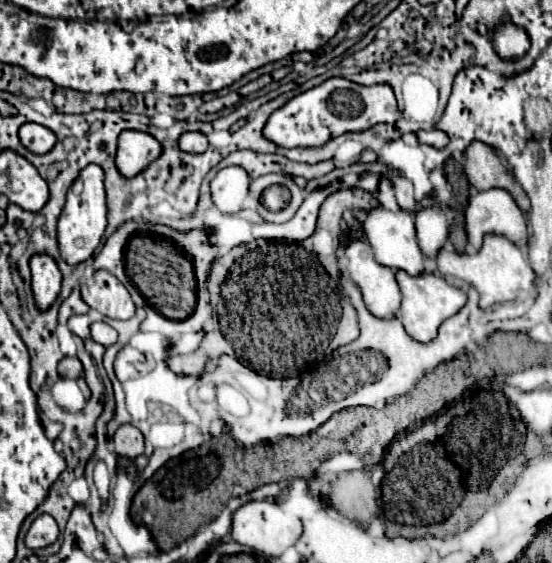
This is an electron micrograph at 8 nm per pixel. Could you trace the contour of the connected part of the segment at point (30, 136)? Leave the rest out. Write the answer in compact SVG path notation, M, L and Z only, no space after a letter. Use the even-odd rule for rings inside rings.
M27 123L23 125L23 129L19 129L19 137L23 147L37 155L45 155L55 147L55 133L43 125Z

